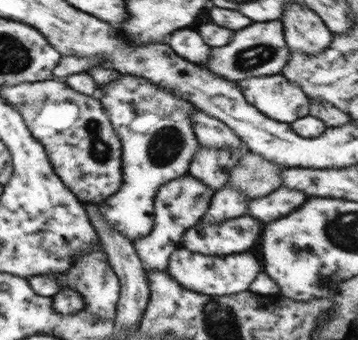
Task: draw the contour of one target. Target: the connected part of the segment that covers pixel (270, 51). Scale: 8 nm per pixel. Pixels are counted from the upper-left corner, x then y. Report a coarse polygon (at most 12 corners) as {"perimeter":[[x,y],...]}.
{"perimeter":[[282,21],[253,22],[200,64],[238,82],[281,72]]}

